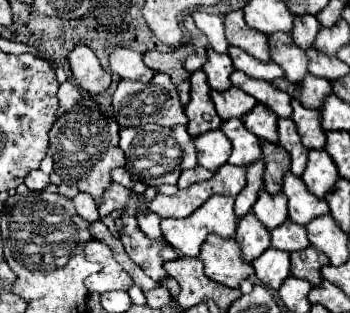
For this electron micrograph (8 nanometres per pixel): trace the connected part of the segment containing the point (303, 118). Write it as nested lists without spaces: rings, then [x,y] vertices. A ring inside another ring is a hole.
[[[293,100],[293,122],[297,124],[297,132],[301,136],[301,142],[305,148],[323,148],[325,146],[325,130],[321,128],[319,110],[305,108],[301,102]]]

